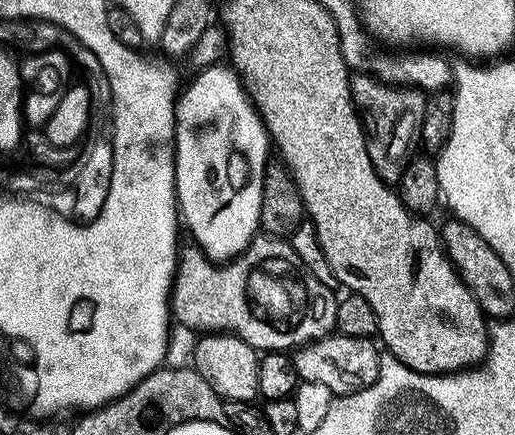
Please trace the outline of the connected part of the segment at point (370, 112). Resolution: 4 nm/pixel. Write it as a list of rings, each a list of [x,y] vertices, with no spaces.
[[[363,74],[353,75],[351,81],[352,98],[356,102],[356,111],[360,113],[369,162],[385,184],[397,185],[408,164],[408,150],[412,146],[412,139],[424,120],[425,93],[410,88],[398,88],[395,84],[384,84],[375,76]]]

